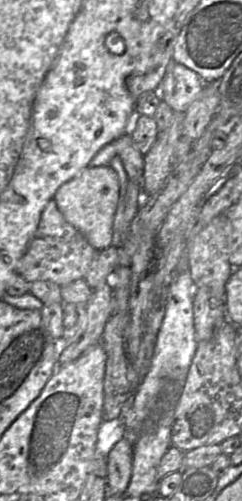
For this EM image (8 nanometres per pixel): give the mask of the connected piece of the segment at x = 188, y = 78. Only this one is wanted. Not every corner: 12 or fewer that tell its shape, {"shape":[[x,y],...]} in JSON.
{"shape":[[171,61],[159,87],[174,112],[186,112],[205,85]]}

